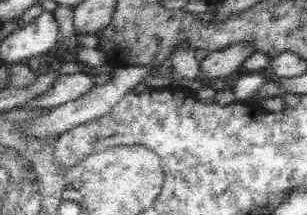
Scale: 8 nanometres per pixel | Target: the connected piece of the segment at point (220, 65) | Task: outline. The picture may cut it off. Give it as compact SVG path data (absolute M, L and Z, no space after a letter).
M248 43L230 45L221 51L208 51L208 54L198 62L199 74L196 78L212 82L230 76L232 72L240 69L244 59L252 53L252 47Z

